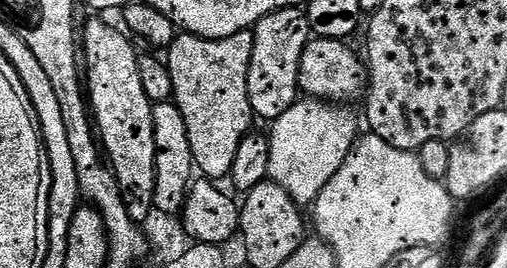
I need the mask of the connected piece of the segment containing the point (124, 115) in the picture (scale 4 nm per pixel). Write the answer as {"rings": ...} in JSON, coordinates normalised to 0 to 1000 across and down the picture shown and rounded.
{"rings":[[[185,63],[185,75],[158,116],[158,190],[166,209],[166,336],[174,358],[174,396],[199,560],[213,582],[215,619],[233,668],[233,701],[249,791],[262,832],[280,840],[292,795],[304,780],[308,720],[308,511],[300,481],[304,388],[298,384],[292,347],[284,347],[284,317],[276,306],[274,205],[264,190],[258,134],[247,112],[231,116],[221,90],[207,86],[201,71],[207,67]]]}

